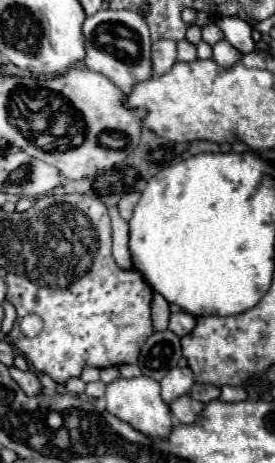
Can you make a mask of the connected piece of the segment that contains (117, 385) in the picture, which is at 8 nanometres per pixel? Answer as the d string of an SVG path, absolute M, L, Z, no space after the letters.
M150 376L138 378L116 378L106 386L106 410L118 416L120 420L132 424L136 430L144 432L146 436L164 438L172 430L172 416L168 404L160 398L160 384Z

